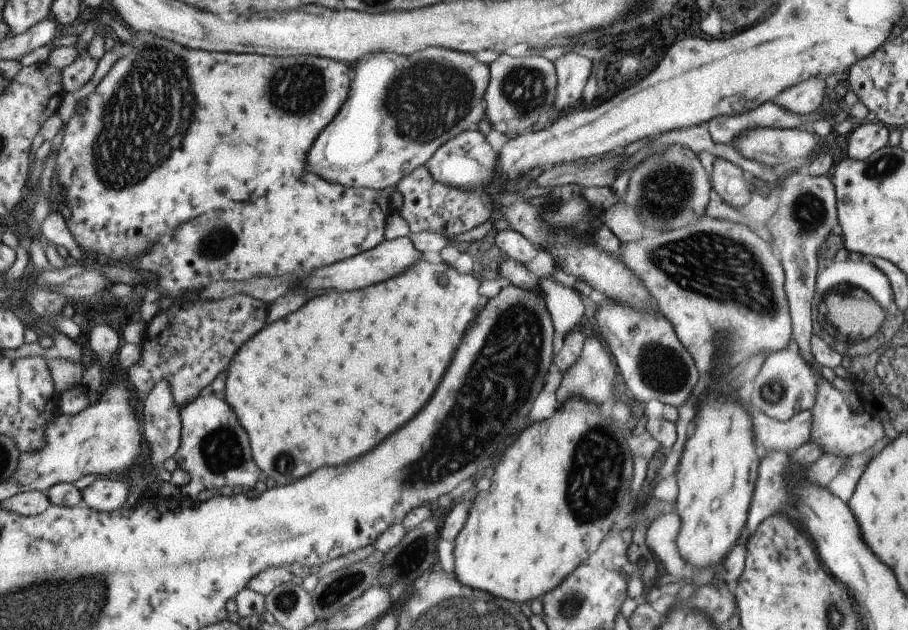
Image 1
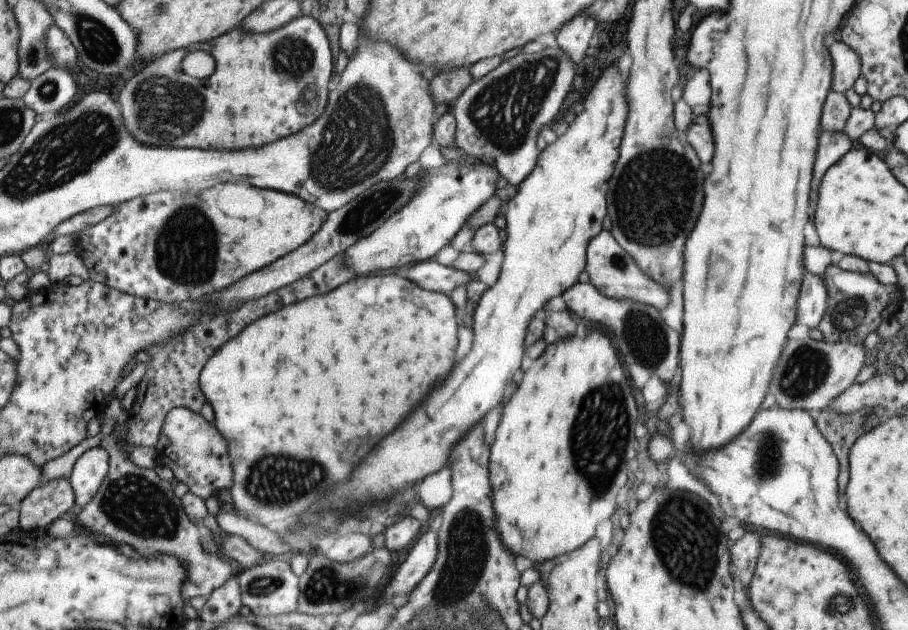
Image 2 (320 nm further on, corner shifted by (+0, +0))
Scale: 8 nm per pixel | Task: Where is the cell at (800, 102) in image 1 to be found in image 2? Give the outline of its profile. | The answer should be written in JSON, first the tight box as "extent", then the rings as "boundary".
{"extent":[829,41,860,92],"boundary":[[[843,41],[833,42],[829,46],[832,64],[832,83],[830,88],[837,92],[845,92],[853,86],[860,74],[858,54]]]}

